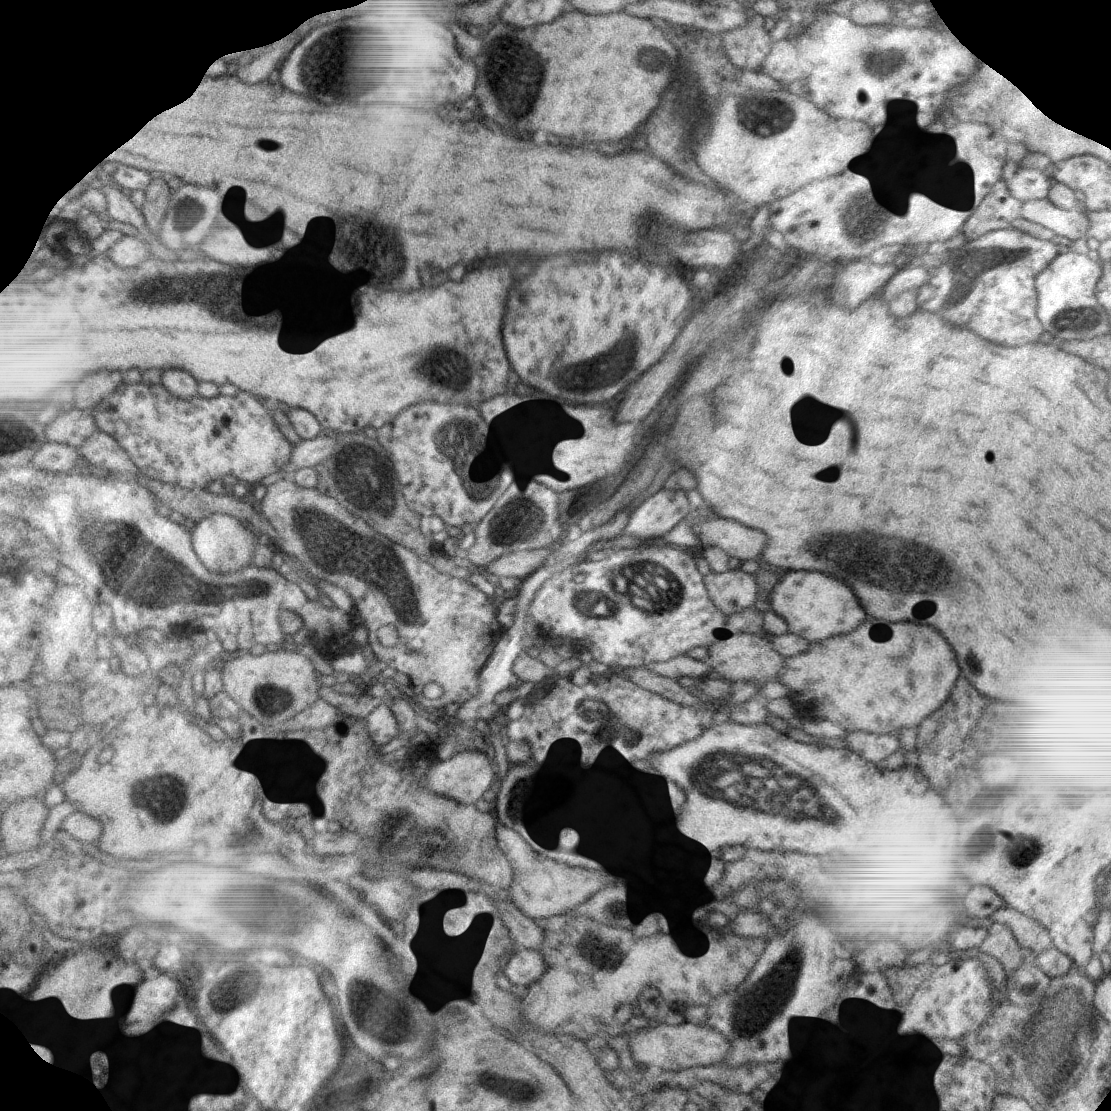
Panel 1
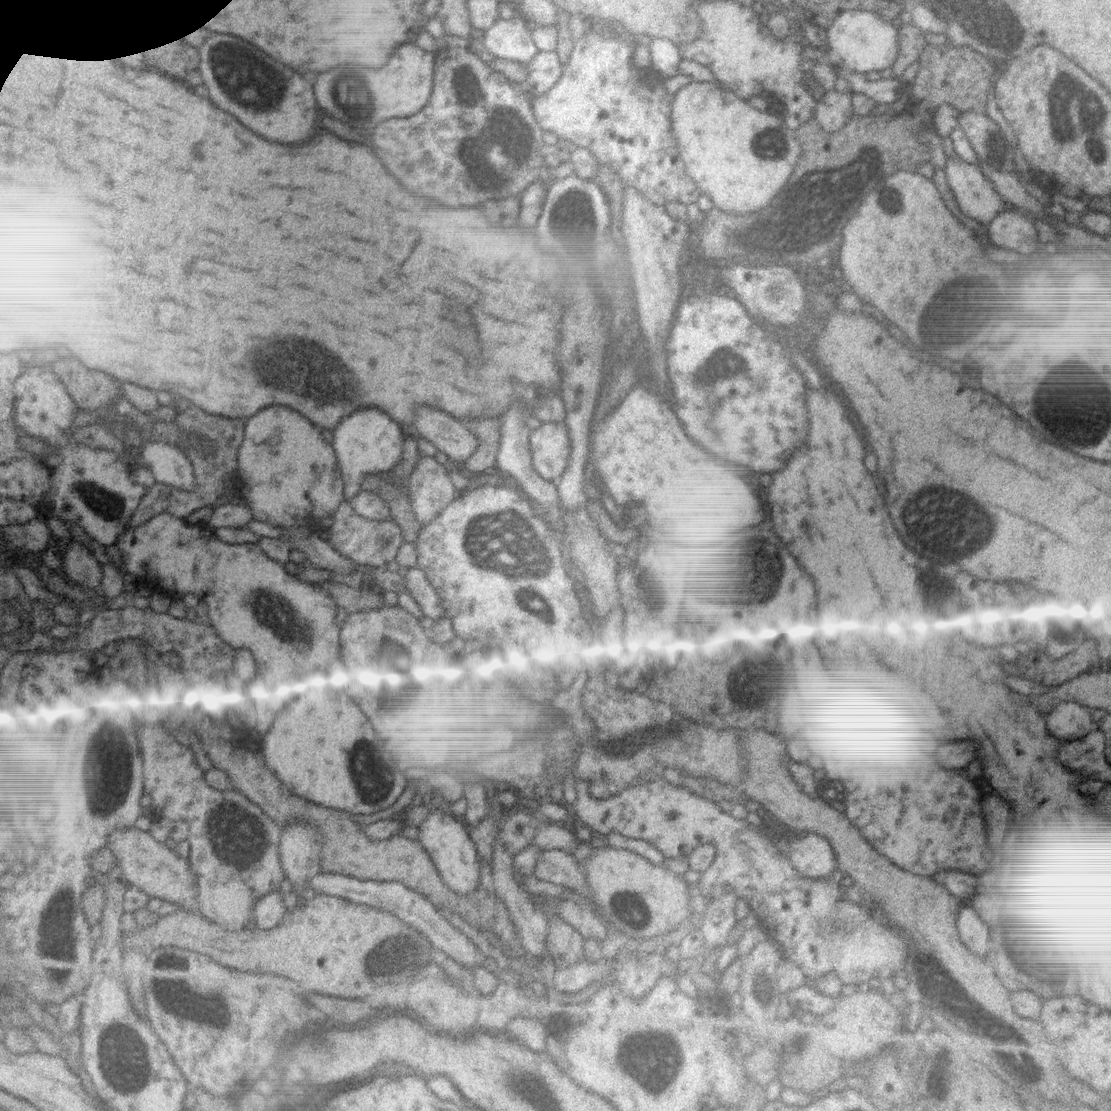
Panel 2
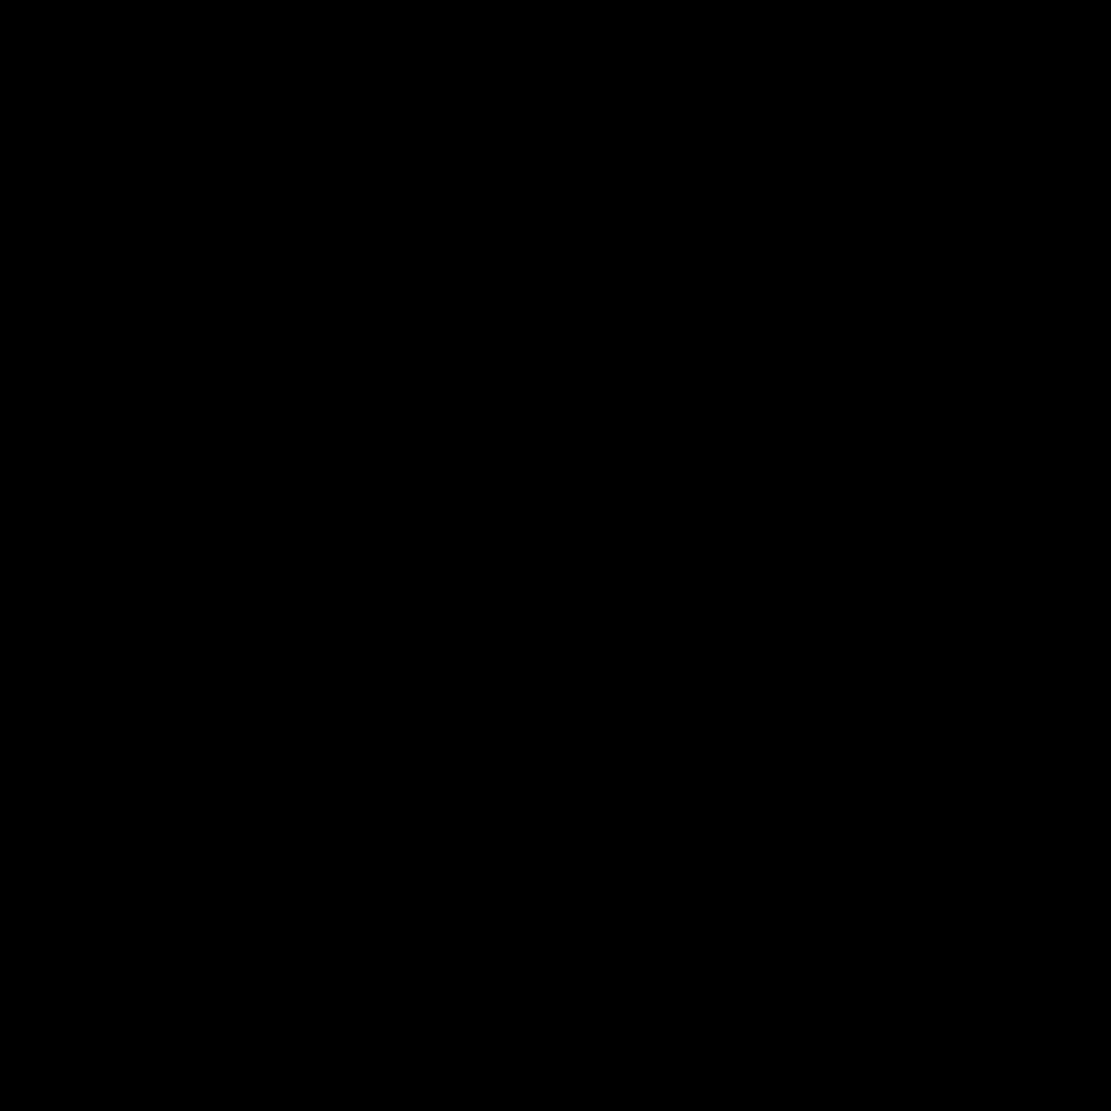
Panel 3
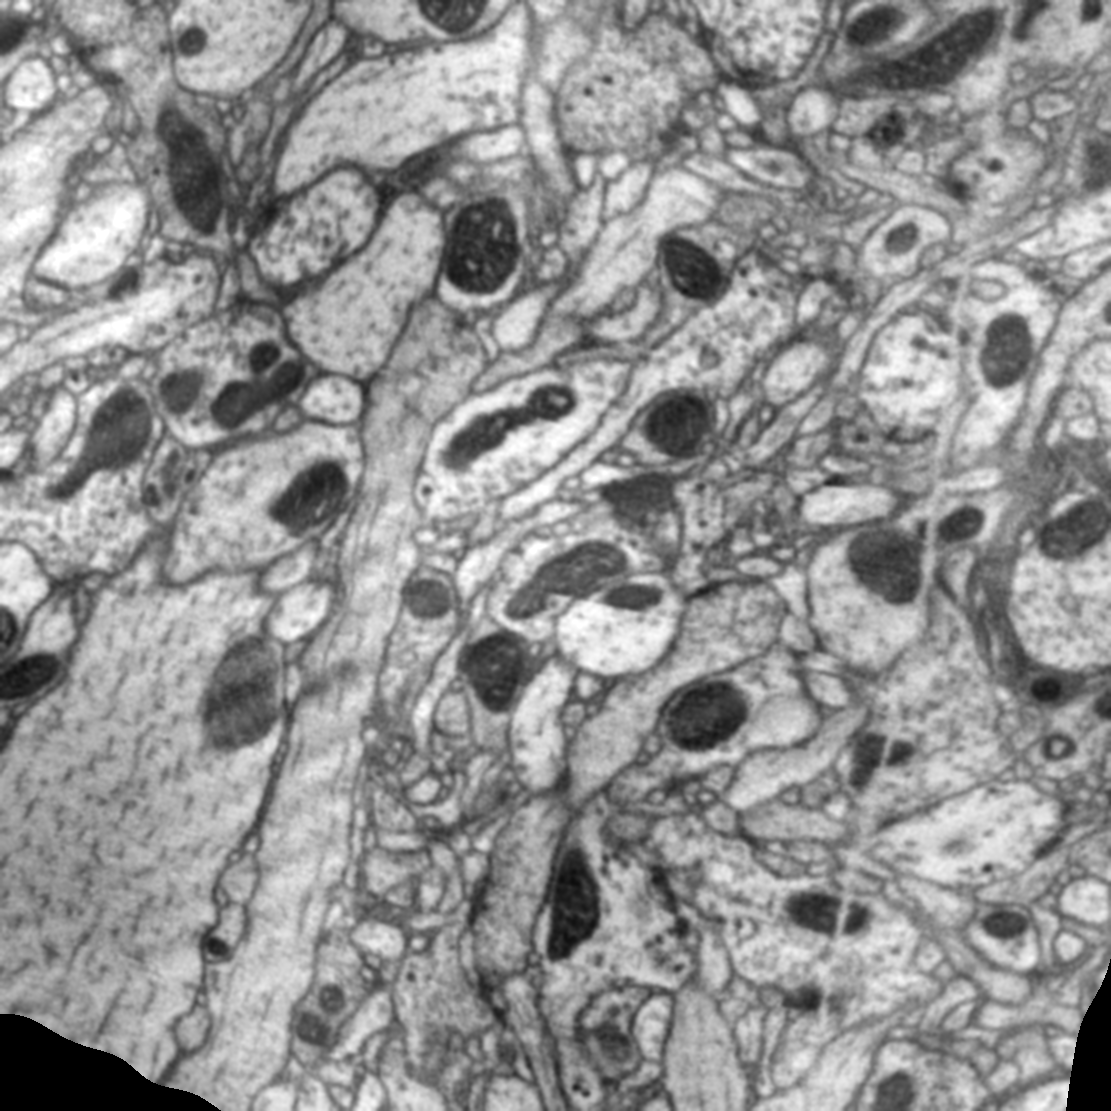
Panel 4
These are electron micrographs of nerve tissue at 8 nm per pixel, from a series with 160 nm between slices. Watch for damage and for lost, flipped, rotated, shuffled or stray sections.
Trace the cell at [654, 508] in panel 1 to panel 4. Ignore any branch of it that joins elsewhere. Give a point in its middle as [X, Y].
[334, 399]

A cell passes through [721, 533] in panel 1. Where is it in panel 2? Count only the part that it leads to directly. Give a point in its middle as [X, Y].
[453, 435]

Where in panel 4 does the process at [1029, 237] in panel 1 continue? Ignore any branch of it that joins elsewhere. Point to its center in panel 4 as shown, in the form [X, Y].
[84, 511]

